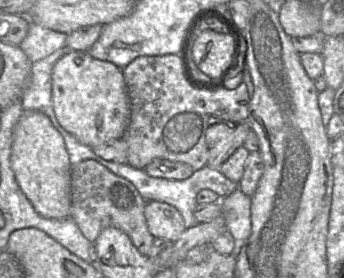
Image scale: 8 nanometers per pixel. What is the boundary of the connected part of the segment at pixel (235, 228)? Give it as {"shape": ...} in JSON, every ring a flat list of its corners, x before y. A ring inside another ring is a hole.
{"shape":[[238,188,220,202,226,228,234,238,234,249,230,255,237,259,252,232,251,197]]}

